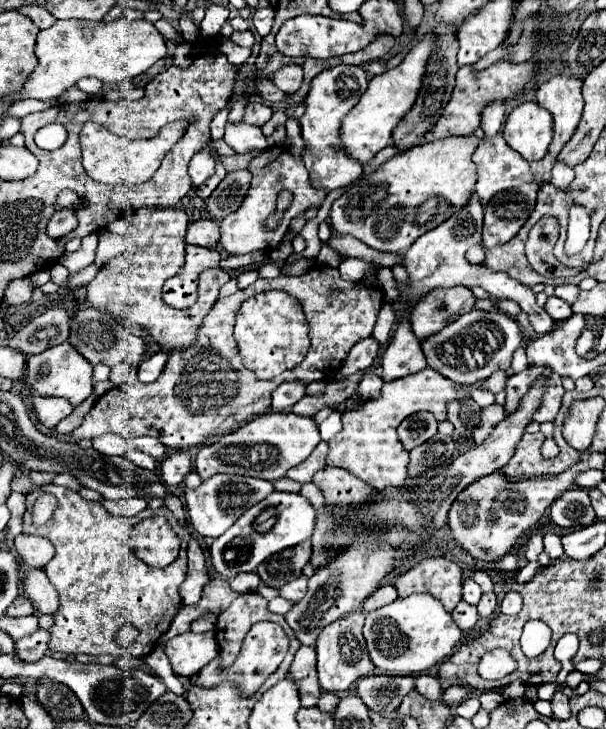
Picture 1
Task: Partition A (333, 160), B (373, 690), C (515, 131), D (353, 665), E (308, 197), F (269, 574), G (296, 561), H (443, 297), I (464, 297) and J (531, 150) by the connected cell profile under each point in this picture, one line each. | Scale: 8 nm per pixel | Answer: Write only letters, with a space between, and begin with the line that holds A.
A
B
C J
D
E
F G
H I

